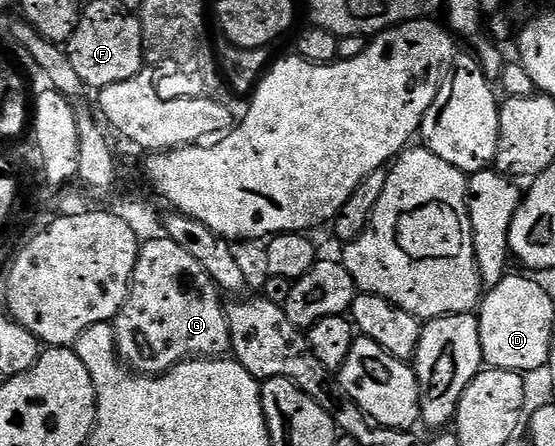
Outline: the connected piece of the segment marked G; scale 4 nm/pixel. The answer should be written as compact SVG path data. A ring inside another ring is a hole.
M165 239L143 243L138 249L128 298L112 321L119 357L139 374L161 374L184 360L225 357L230 352L230 331L227 305L222 304L222 299L222 289L206 273L204 266L181 246L176 246L176 242Z

